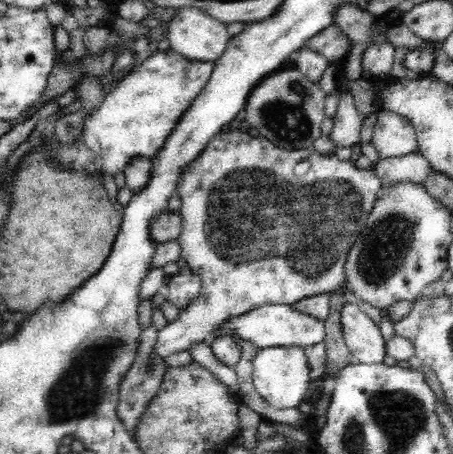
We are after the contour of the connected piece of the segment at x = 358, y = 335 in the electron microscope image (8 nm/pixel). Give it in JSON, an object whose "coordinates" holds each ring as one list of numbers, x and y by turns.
{"coordinates":[[347,301,341,309,341,325,350,354,361,363,381,364,386,344,381,330,355,303]]}

